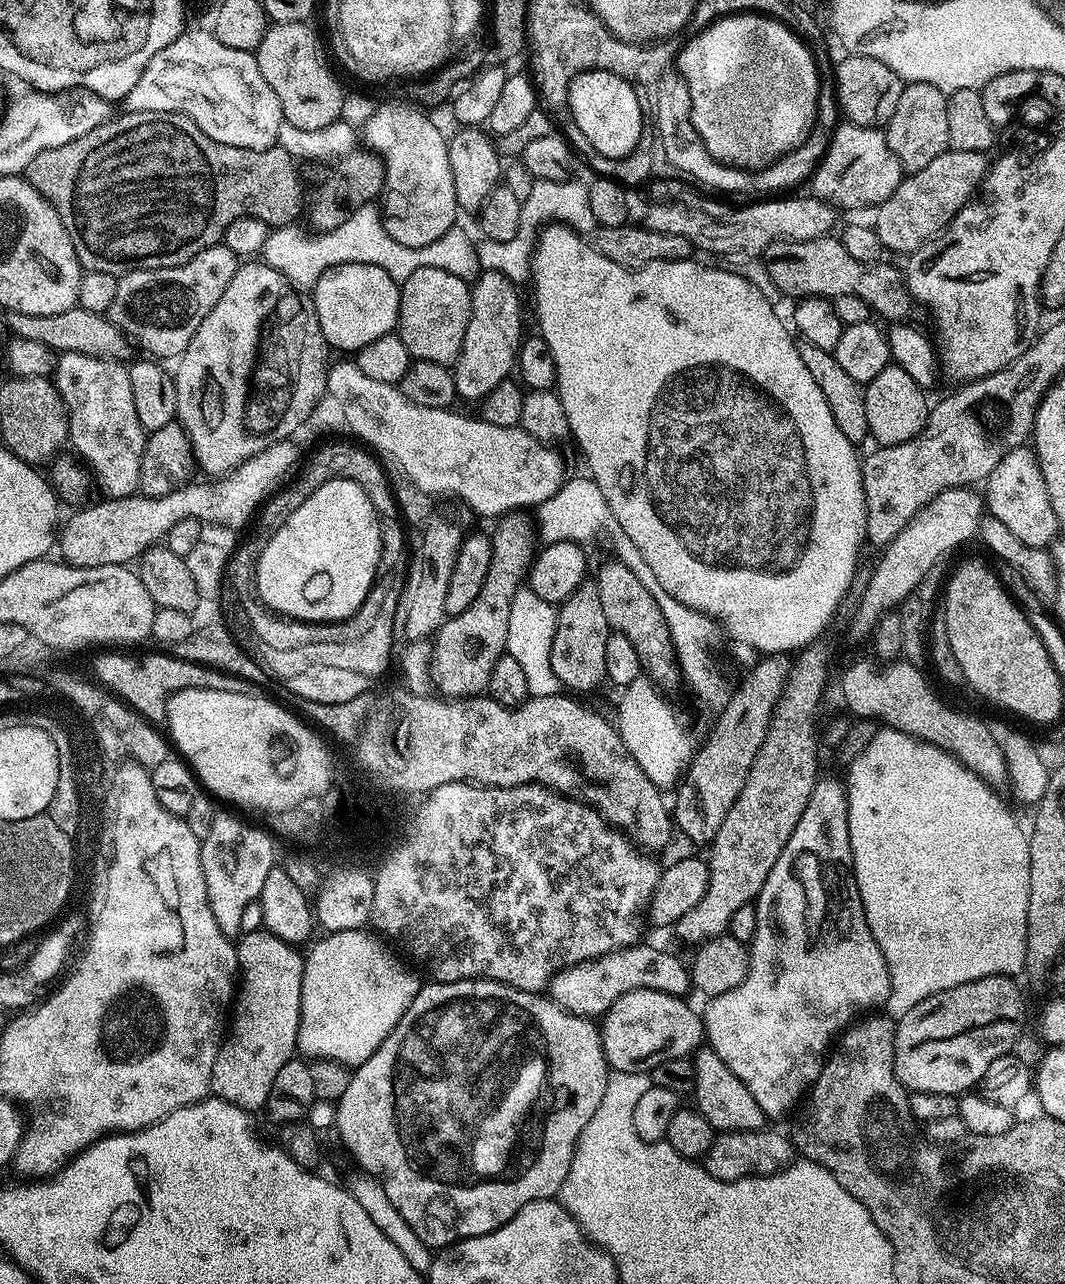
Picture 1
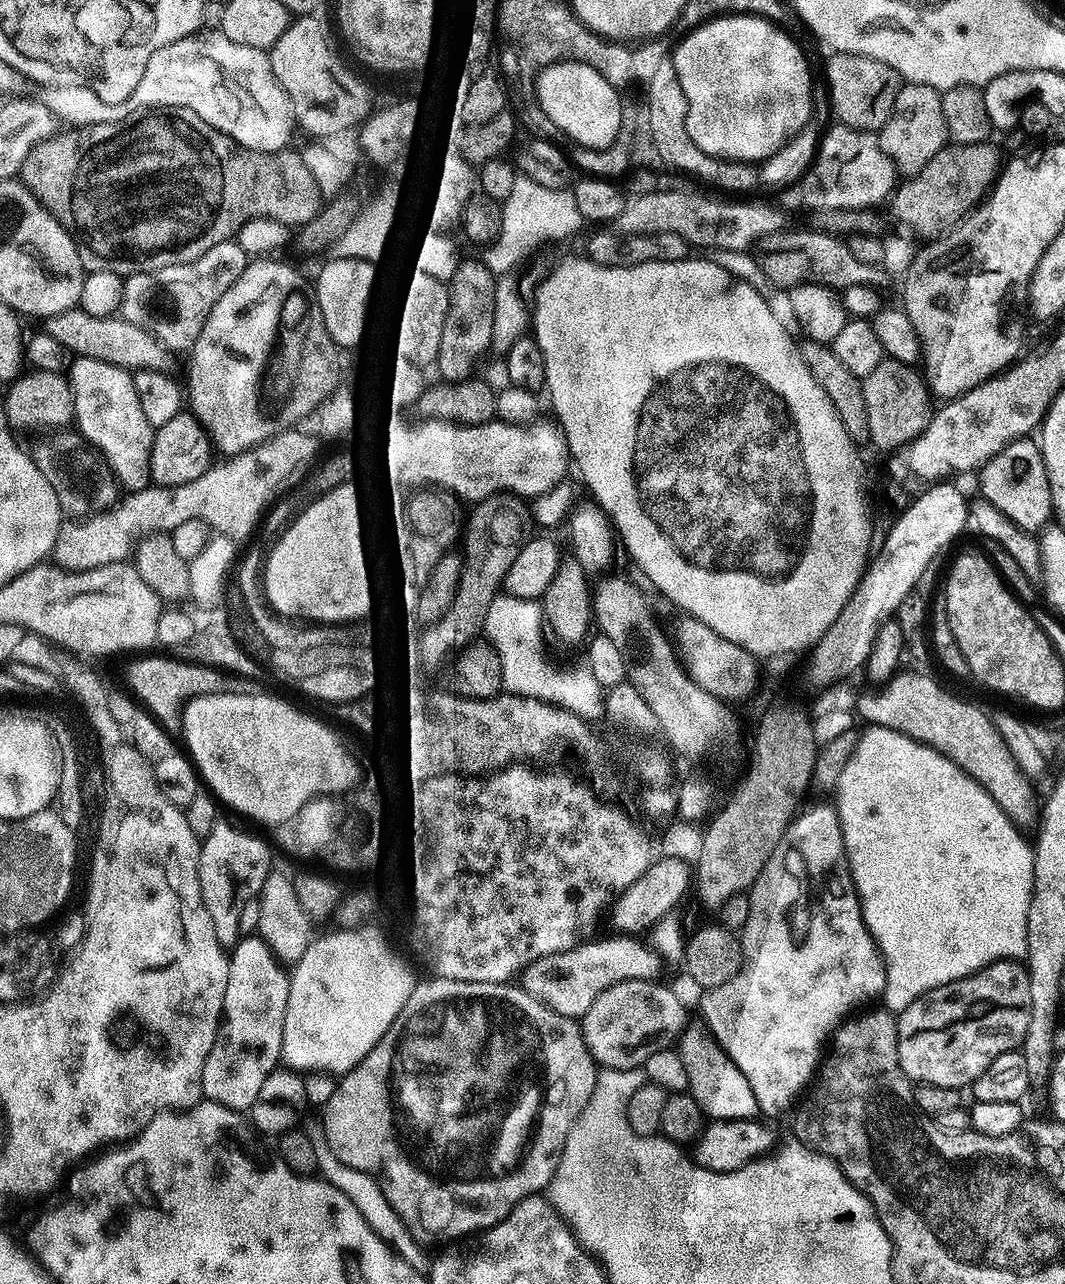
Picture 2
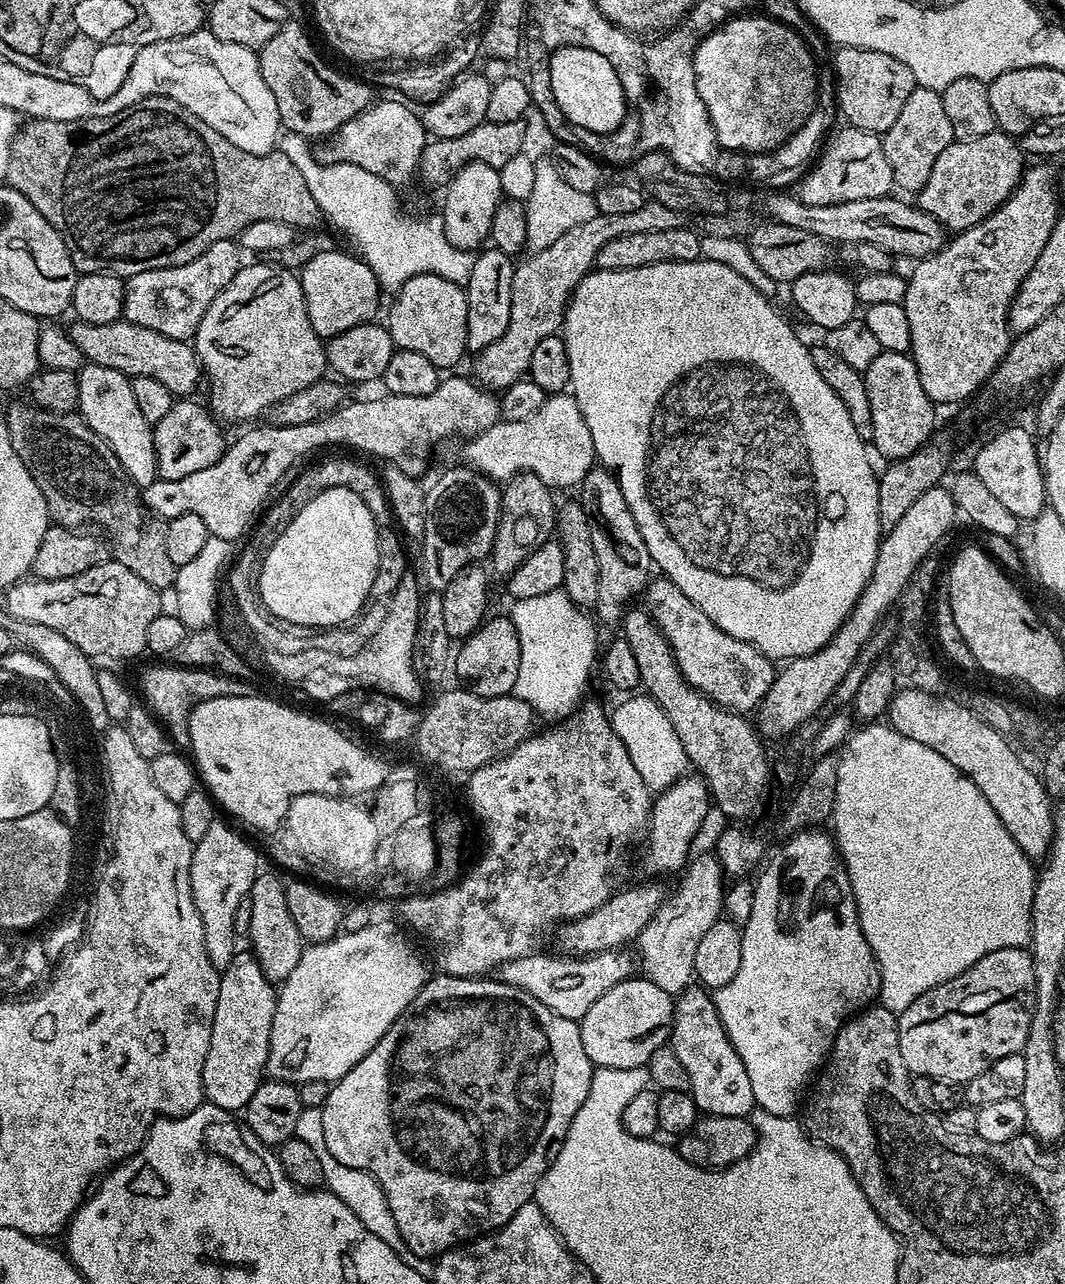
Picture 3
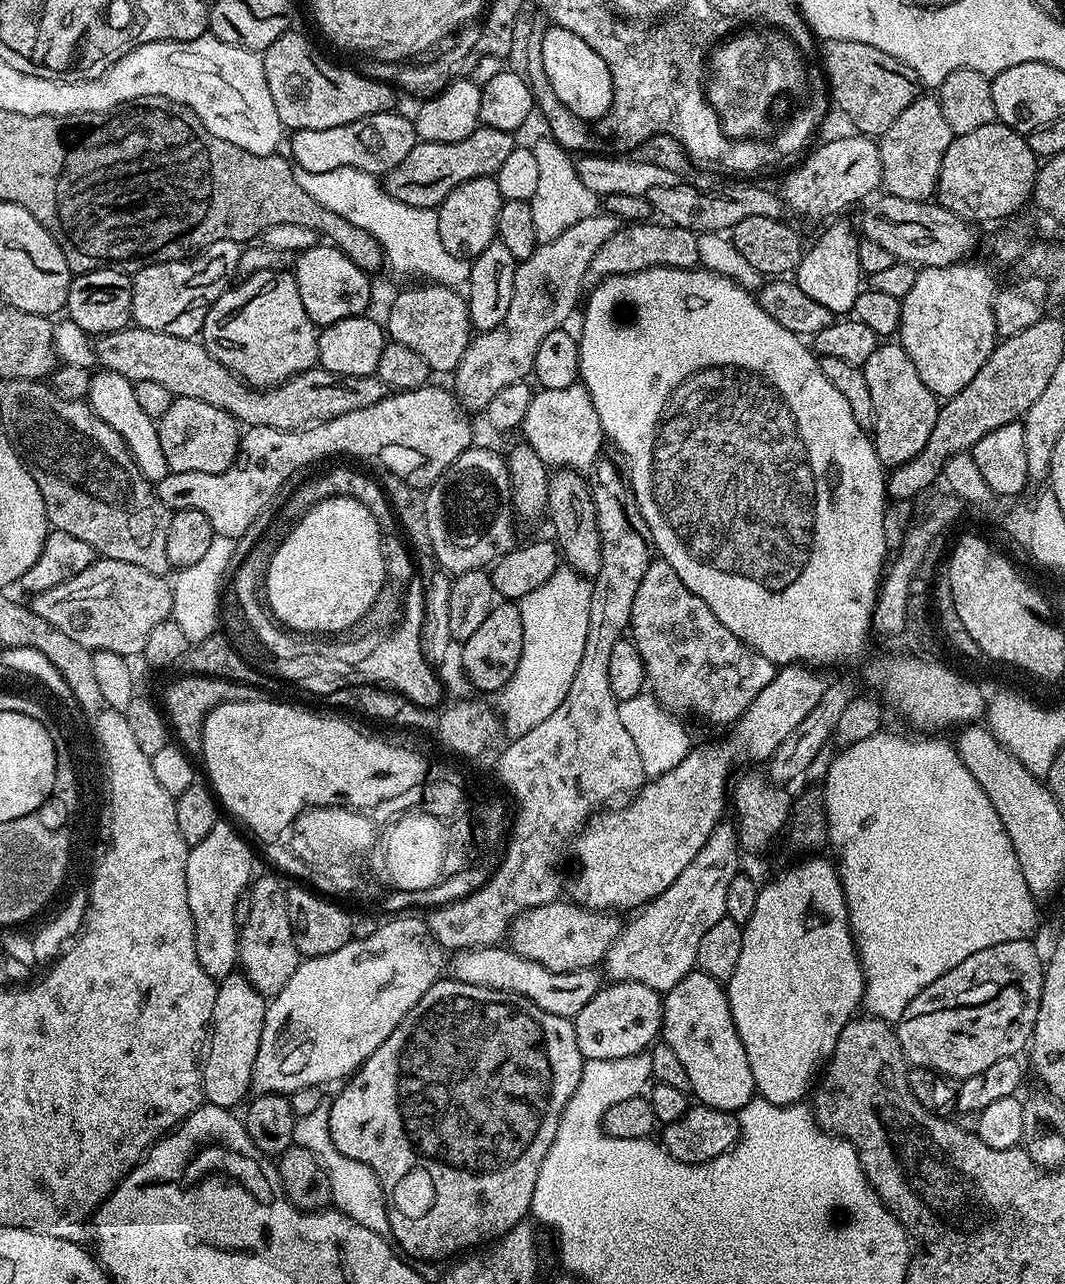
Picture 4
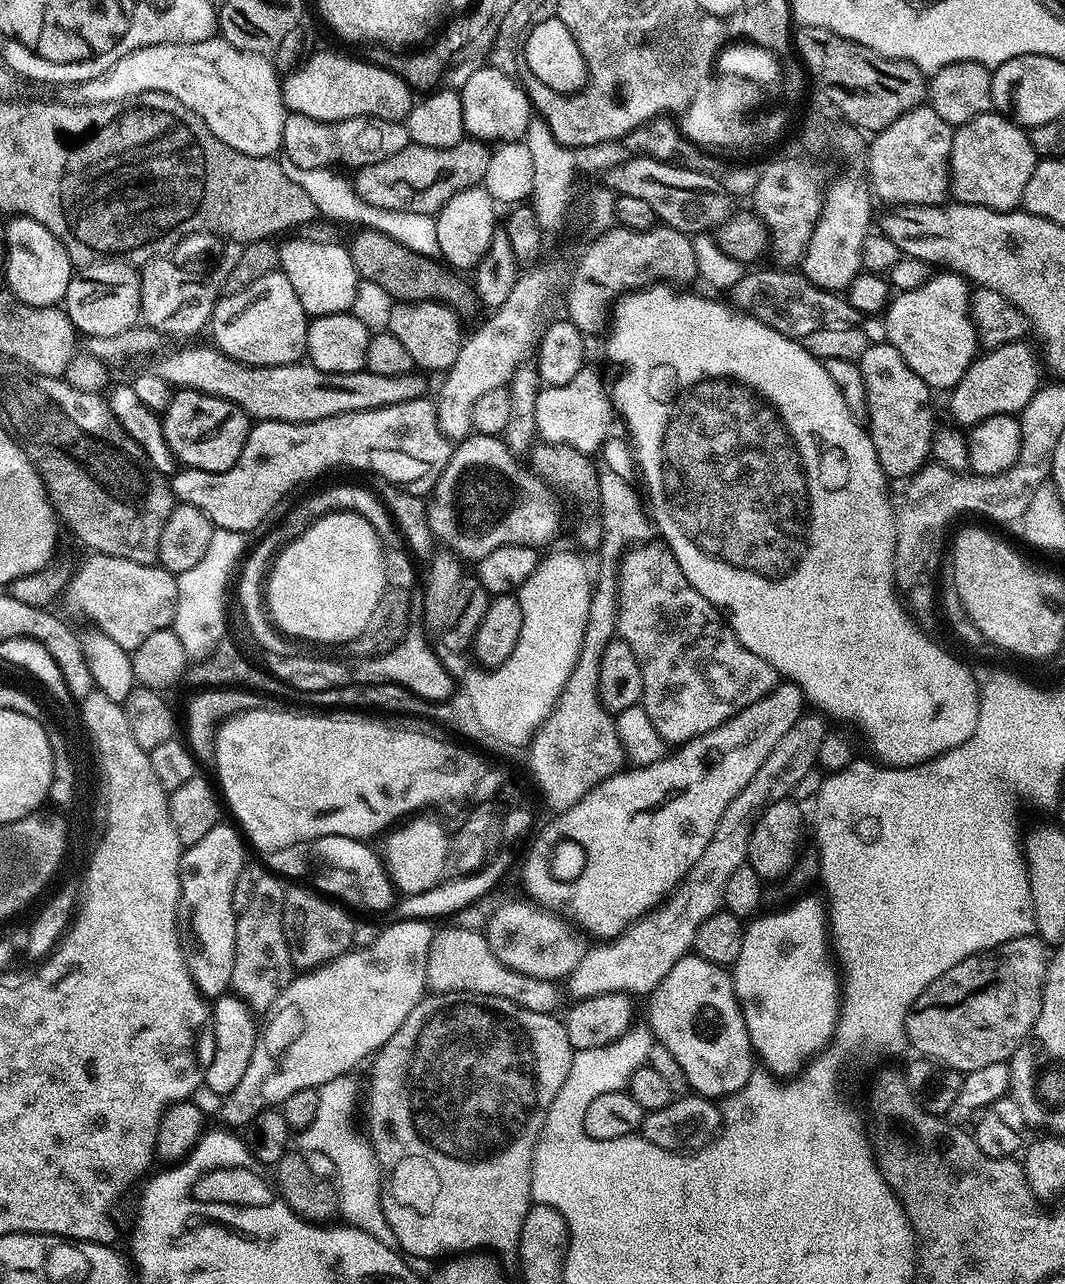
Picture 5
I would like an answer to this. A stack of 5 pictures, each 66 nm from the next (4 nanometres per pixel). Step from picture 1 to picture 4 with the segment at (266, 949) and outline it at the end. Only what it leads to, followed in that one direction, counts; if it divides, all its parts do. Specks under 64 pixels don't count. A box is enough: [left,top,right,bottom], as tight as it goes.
[202,971,267,1110]

